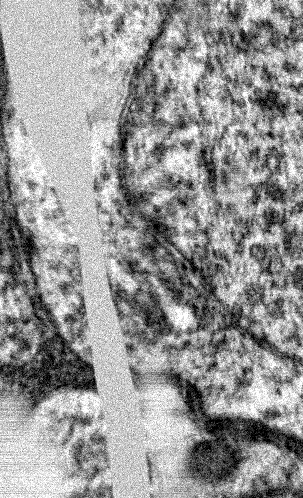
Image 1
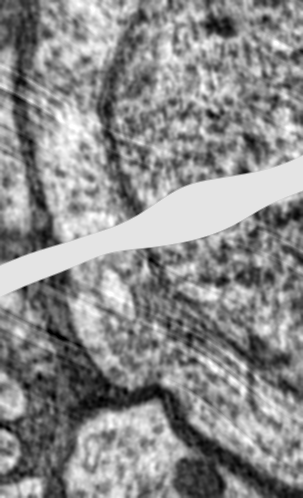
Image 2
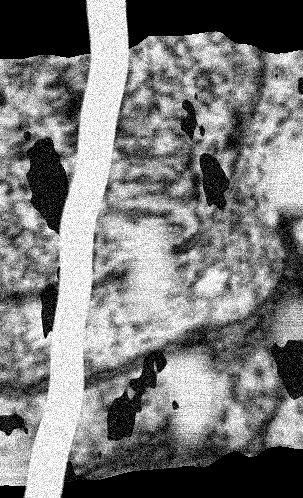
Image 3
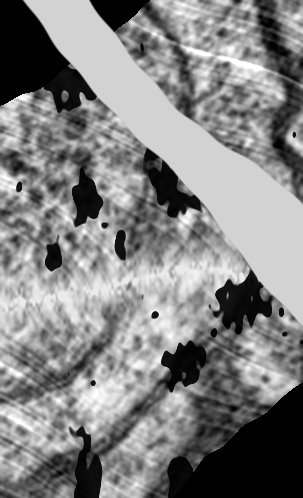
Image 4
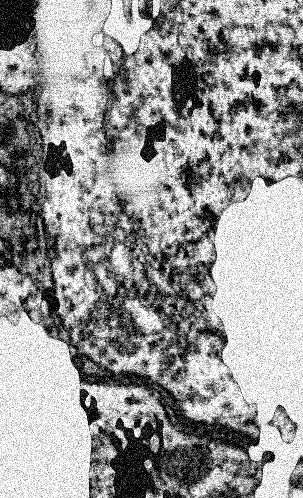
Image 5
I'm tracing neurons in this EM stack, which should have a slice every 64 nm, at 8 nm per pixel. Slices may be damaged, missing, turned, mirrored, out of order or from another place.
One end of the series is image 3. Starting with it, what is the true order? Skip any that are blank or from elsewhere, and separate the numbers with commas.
3, 2, 4, 1, 5

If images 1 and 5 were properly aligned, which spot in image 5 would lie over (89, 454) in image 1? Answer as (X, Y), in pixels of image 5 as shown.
(100, 445)

